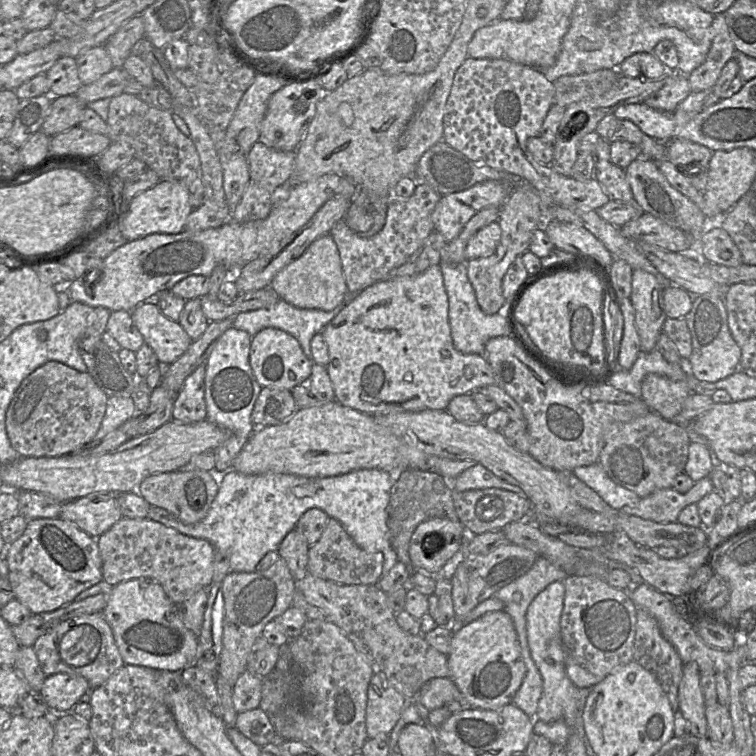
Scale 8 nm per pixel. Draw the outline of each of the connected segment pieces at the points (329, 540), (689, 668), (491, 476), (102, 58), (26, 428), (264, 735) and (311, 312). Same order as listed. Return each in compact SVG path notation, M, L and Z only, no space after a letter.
M328 518L326 527L316 543L308 551L308 573L338 584L372 585L378 584L382 577L383 554L369 553L360 548L349 536L341 523L335 518Z
M697 663L683 665L683 676L678 687L678 710L690 726L690 734L707 737L708 727L705 716L705 701L700 686L700 670Z
M477 463L474 466L460 473L453 480L450 480L453 492L462 492L473 489L500 488L517 493L519 496L526 496L525 492L516 485L510 484L483 464Z
M104 46L83 50L75 57L78 77L82 85L88 85L110 72L114 66Z
M49 361L23 379L6 412L6 432L21 457L58 457L75 453L94 440L106 410L107 395L88 372L81 373L61 362Z
M260 707L238 713L235 728L259 747L278 741L269 716Z
M348 294L347 295L347 298L345 299L343 305L335 308L334 310L331 310L331 311L324 311L324 310L320 310L320 309L304 309L304 308L298 308L298 307L295 307L287 302L285 302L284 300L282 299L277 299L275 303L273 303L272 305L268 306L268 307L264 307L264 308L260 308L260 309L256 309L256 310L249 310L249 311L245 311L245 312L240 312L238 313L234 319L233 319L233 325L232 327L236 328L236 329L239 329L239 330L244 330L246 332L248 332L250 334L250 336L254 336L255 334L257 334L260 330L264 329L264 328L267 328L267 327L272 327L272 328L278 328L278 329L281 329L287 333L289 333L290 335L292 335L293 337L295 337L297 339L297 341L299 342L304 354L312 359L312 353L311 353L311 349L310 349L310 342L311 342L311 339L313 338L313 336L317 333L320 333L322 332L322 330L325 328L325 326L340 312L340 310L342 309L342 307L349 301L351 300L351 298L356 295L356 294Z

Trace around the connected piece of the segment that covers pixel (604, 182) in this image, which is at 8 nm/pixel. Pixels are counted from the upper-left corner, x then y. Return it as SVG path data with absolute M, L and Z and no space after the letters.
M611 161L595 163L595 176L612 200L629 202L634 200L633 192L624 168Z

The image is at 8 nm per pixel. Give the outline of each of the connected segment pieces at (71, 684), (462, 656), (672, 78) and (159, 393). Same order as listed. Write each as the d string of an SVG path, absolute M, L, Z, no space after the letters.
M58 673L46 677L39 694L54 718L59 714L71 712L81 697L90 690L88 681L82 676Z
M504 610L488 612L457 628L447 661L450 678L464 696L466 707L478 709L500 709L510 704L526 673L517 632Z
M668 72L668 81L643 103L664 112L674 112L678 105L691 93L689 79L679 72Z
M162 385L152 390L148 408L144 412L136 411L136 436L148 434L172 420L176 394Z

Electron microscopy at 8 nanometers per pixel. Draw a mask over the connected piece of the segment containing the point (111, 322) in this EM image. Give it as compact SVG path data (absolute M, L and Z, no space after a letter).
M118 310L111 312L107 321L106 331L122 348L133 352L136 352L145 343L129 311Z

